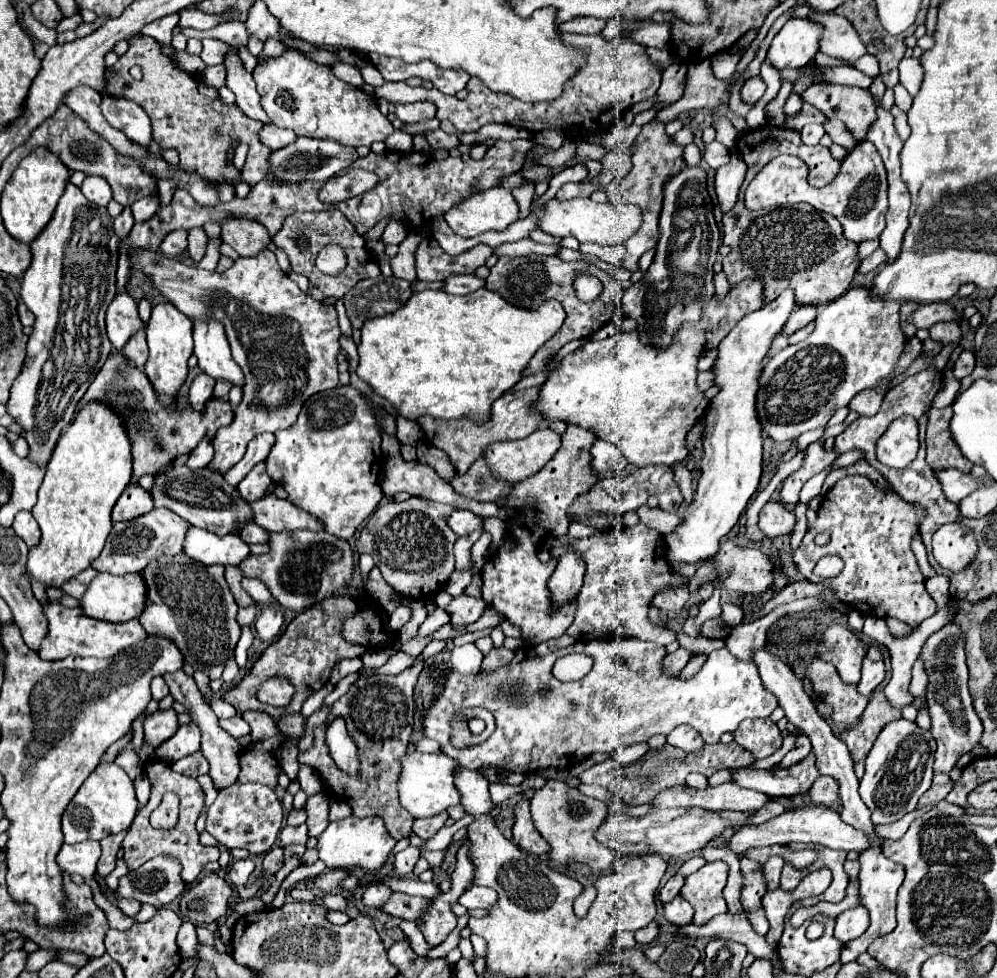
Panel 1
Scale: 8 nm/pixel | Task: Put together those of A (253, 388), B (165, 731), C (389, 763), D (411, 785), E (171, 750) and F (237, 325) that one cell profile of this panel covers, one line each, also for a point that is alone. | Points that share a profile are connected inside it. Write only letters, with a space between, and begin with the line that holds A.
A F
B
C
D
E

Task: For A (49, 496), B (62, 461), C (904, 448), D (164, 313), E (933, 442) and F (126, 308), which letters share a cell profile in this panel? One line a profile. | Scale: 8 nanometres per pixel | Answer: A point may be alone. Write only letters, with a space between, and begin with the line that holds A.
A B
C
D
E
F

